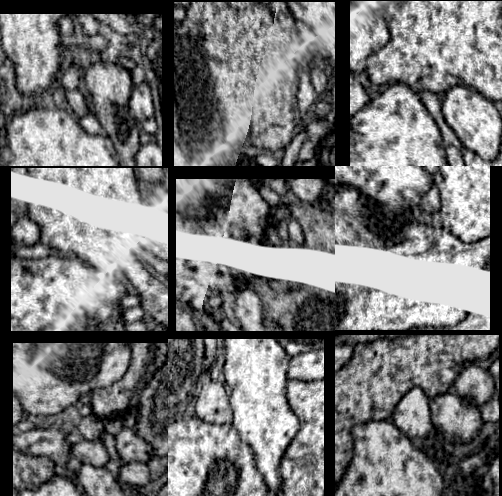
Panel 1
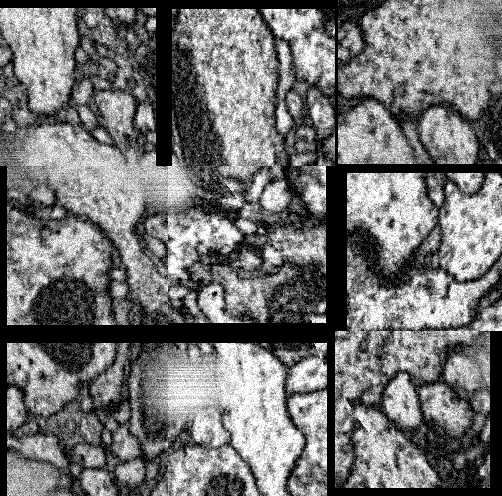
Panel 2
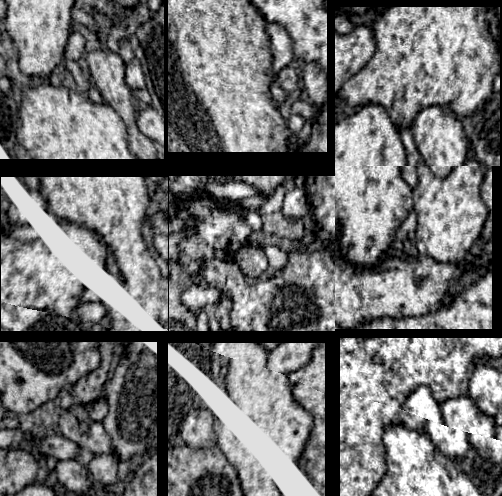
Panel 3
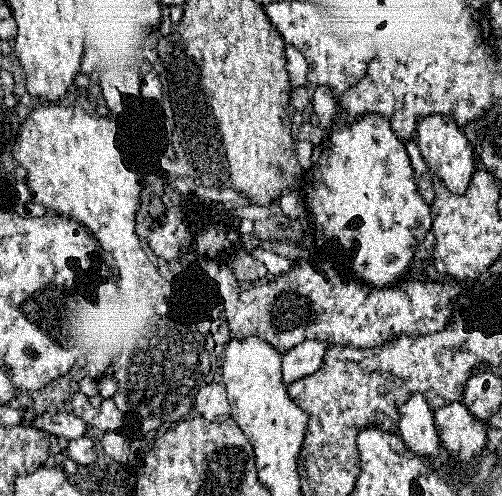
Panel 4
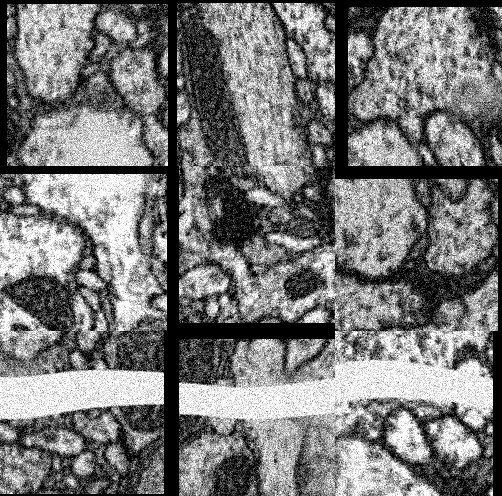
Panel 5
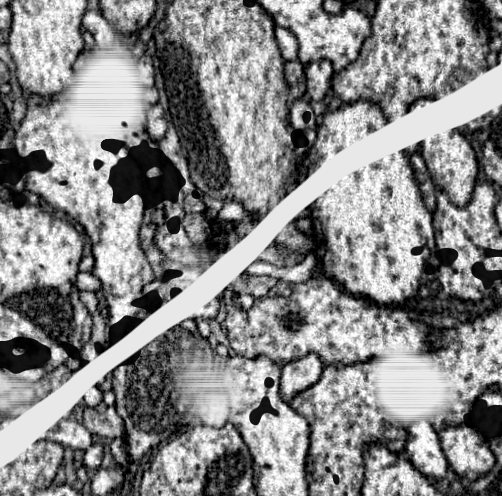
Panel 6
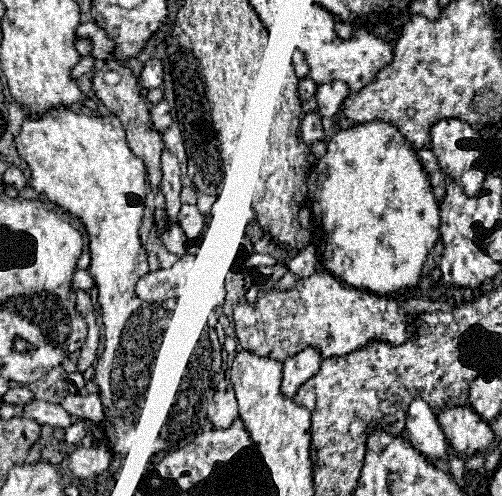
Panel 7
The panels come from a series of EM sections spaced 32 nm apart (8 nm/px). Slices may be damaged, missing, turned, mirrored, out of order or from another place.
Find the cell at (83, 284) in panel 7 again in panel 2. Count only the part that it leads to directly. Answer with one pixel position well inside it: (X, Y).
(119, 290)

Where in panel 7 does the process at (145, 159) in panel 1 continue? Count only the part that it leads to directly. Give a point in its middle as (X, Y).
(162, 117)

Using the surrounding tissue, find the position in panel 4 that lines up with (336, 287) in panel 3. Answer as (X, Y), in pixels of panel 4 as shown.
(352, 304)

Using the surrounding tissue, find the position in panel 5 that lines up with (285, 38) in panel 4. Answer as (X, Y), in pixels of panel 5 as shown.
(287, 29)

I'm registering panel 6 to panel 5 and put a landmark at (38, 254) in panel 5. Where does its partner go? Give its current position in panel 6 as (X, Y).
(42, 257)

